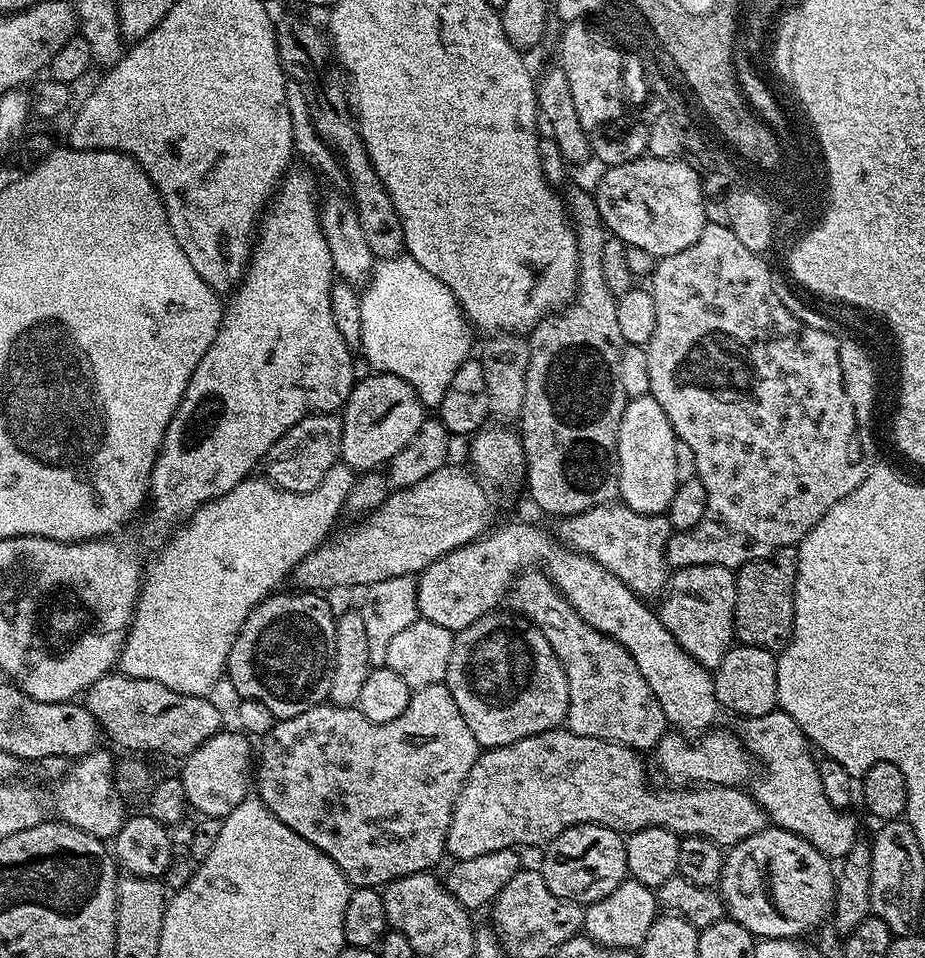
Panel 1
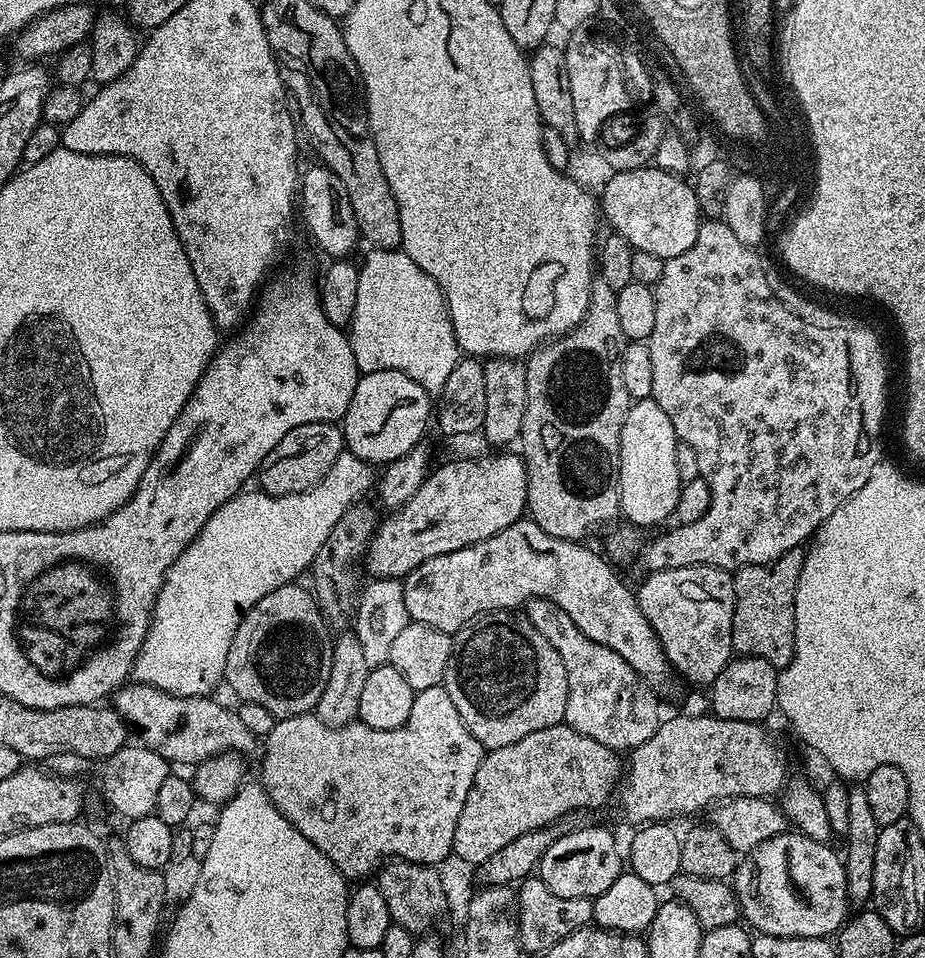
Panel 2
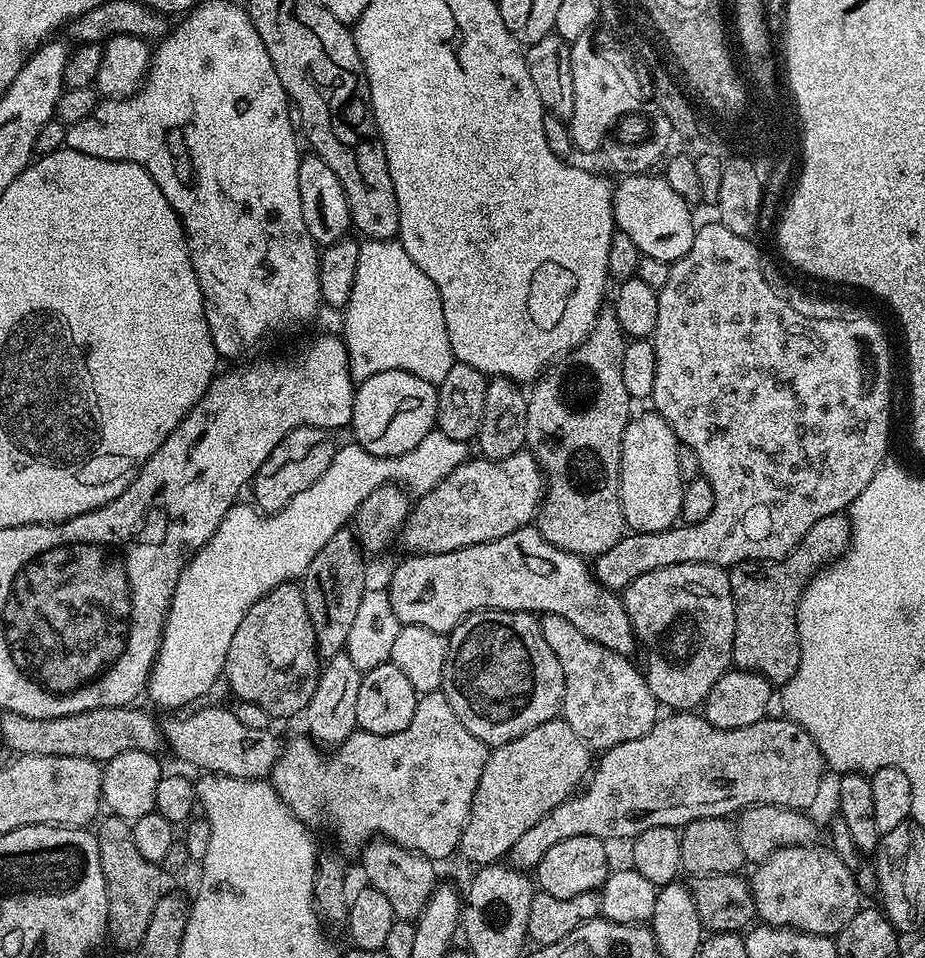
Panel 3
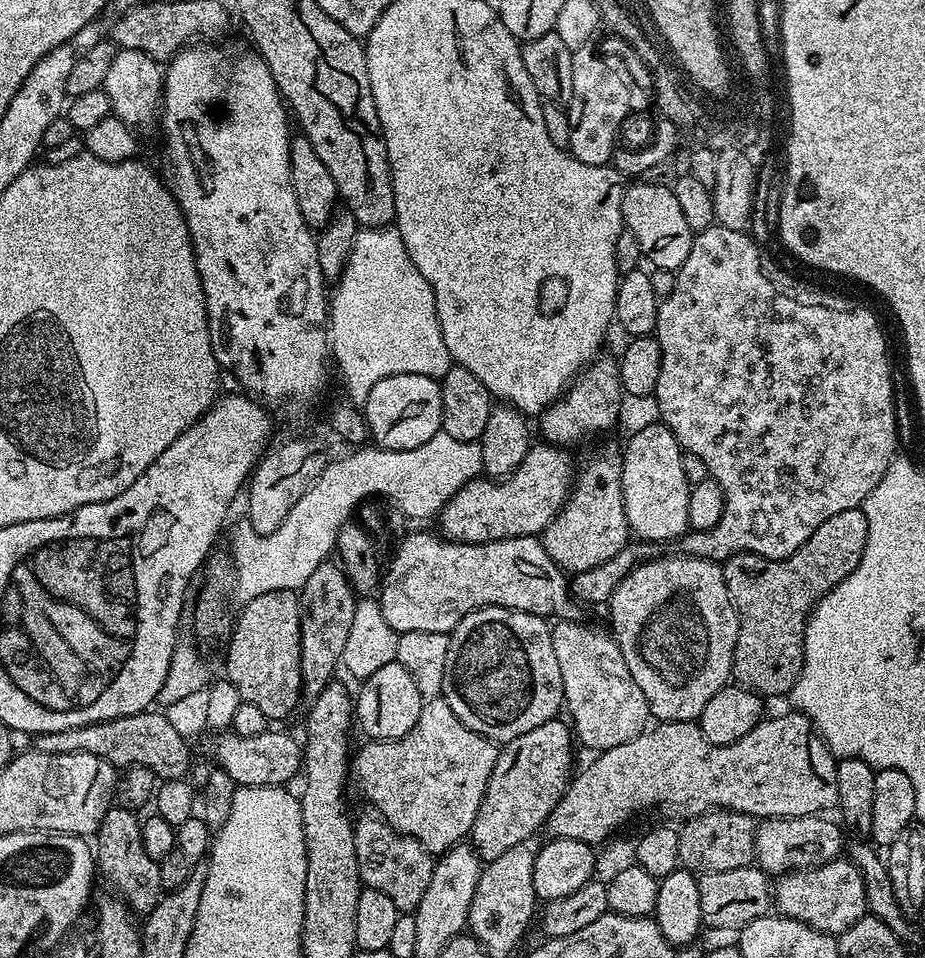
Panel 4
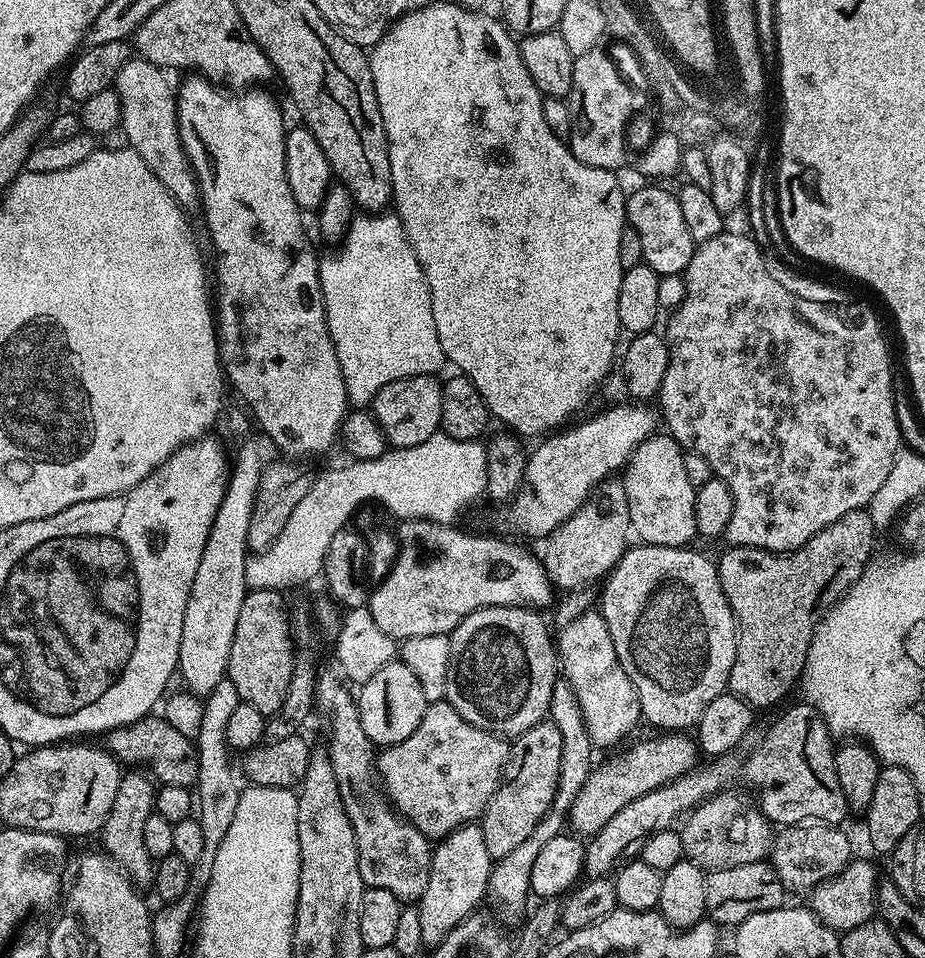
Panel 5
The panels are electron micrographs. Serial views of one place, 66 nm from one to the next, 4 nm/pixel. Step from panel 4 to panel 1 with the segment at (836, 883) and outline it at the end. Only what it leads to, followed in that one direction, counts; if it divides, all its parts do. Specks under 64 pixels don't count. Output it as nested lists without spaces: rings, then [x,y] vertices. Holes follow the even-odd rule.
[[[766,826],[763,830],[759,831],[758,834],[750,835],[749,838],[727,849],[718,891],[724,900],[725,911],[729,919],[738,922],[738,924],[746,929],[754,938],[760,940],[793,939],[801,937],[802,933],[816,927],[822,921],[825,923],[831,917],[833,902],[836,899],[835,873],[833,863],[829,860],[829,857],[824,856],[816,847],[810,845],[805,839],[802,839],[801,836],[794,834],[792,831],[787,831],[785,828]]]

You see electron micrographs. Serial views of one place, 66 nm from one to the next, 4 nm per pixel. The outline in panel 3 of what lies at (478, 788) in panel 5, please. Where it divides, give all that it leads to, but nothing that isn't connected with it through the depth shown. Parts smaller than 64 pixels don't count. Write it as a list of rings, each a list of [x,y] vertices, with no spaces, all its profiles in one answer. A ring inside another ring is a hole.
[[[443,691],[425,692],[416,701],[416,709],[414,710],[414,718],[410,718],[410,726],[406,726],[406,730],[398,730],[398,734],[370,734],[369,732],[361,732],[359,730],[350,734],[350,738],[346,738],[340,744],[335,745],[331,749],[332,752],[327,756],[325,749],[317,744],[315,740],[307,735],[301,734],[296,736],[292,741],[285,743],[280,750],[278,762],[272,768],[270,783],[272,789],[278,794],[278,798],[282,798],[282,802],[286,802],[286,806],[295,816],[309,829],[329,828],[332,836],[352,854],[359,853],[360,849],[373,838],[383,838],[393,840],[398,846],[402,846],[411,852],[417,852],[419,856],[424,856],[433,862],[441,862],[447,858],[451,852],[455,853],[460,847],[460,839],[462,838],[462,830],[468,821],[470,814],[470,806],[474,802],[474,790],[478,790],[478,778],[482,778],[482,770],[488,761],[489,745],[483,744],[478,738],[474,738],[474,734],[470,734],[470,730],[466,730],[466,726],[462,726],[462,722],[458,718],[458,714],[454,714],[454,706],[450,706],[450,702],[444,697]]]

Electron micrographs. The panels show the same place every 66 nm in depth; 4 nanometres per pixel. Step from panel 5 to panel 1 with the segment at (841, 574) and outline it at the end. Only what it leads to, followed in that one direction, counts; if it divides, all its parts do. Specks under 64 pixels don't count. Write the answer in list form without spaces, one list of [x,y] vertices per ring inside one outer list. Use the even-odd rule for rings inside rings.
[[[779,548],[778,551],[768,556],[765,560],[751,560],[748,564],[743,564],[736,572],[736,609],[734,610],[734,618],[736,626],[734,636],[739,643],[749,644],[750,646],[758,646],[773,654],[779,654],[784,651],[784,647],[792,640],[792,623],[794,622],[794,598],[796,597],[796,548]]]

